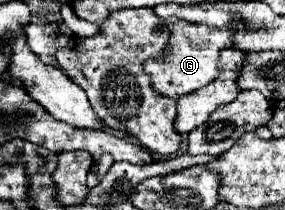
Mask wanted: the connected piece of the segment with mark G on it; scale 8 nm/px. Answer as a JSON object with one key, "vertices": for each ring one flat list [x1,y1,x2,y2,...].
{"vertices":[[166,20,162,28,170,32,170,48,166,48,166,56,162,56,162,60,146,60,144,68,150,74,154,92,178,100,178,96,204,88,218,76,218,56,222,50,232,46,234,32,230,32,230,28,218,30,204,24,190,24,186,20]]}

